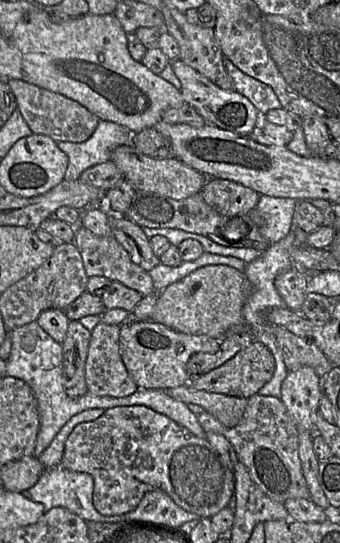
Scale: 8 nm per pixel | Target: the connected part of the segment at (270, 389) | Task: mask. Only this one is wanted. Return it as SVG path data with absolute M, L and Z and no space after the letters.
M291 231L287 237L272 244L266 251L263 251L259 257L247 263L243 272L253 287L253 293L248 297L242 308L243 320L252 329L254 341L263 343L270 350L275 360L274 375L272 379L259 390L258 395L260 396L279 398L282 383L289 373L276 339L271 333L267 332L267 323L269 322L266 320L266 312L272 308L287 307L275 288L275 279L278 275L289 270L293 266L290 253L295 247L295 235L294 232Z

